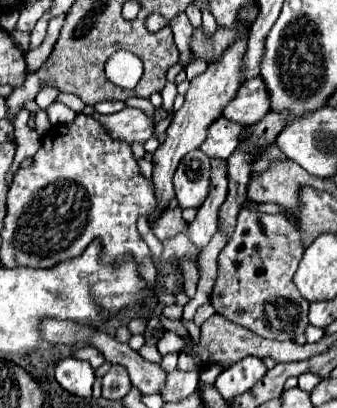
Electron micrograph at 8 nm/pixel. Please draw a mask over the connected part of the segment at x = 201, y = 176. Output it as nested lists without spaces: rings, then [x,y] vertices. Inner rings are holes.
[[[202,150],[186,154],[174,172],[174,192],[182,208],[196,208],[208,194],[210,158]]]

